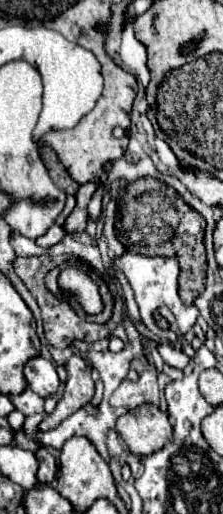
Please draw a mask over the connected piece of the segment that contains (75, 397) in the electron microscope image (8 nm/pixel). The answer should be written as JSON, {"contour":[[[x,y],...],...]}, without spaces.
{"contour":[[[73,354],[65,364],[65,368],[67,368],[67,382],[65,382],[63,398],[57,402],[57,408],[51,414],[47,414],[47,418],[39,424],[41,432],[47,432],[47,430],[53,430],[53,426],[59,426],[69,414],[83,408],[95,392],[93,380],[91,380],[91,368],[81,358],[81,354]]]}

